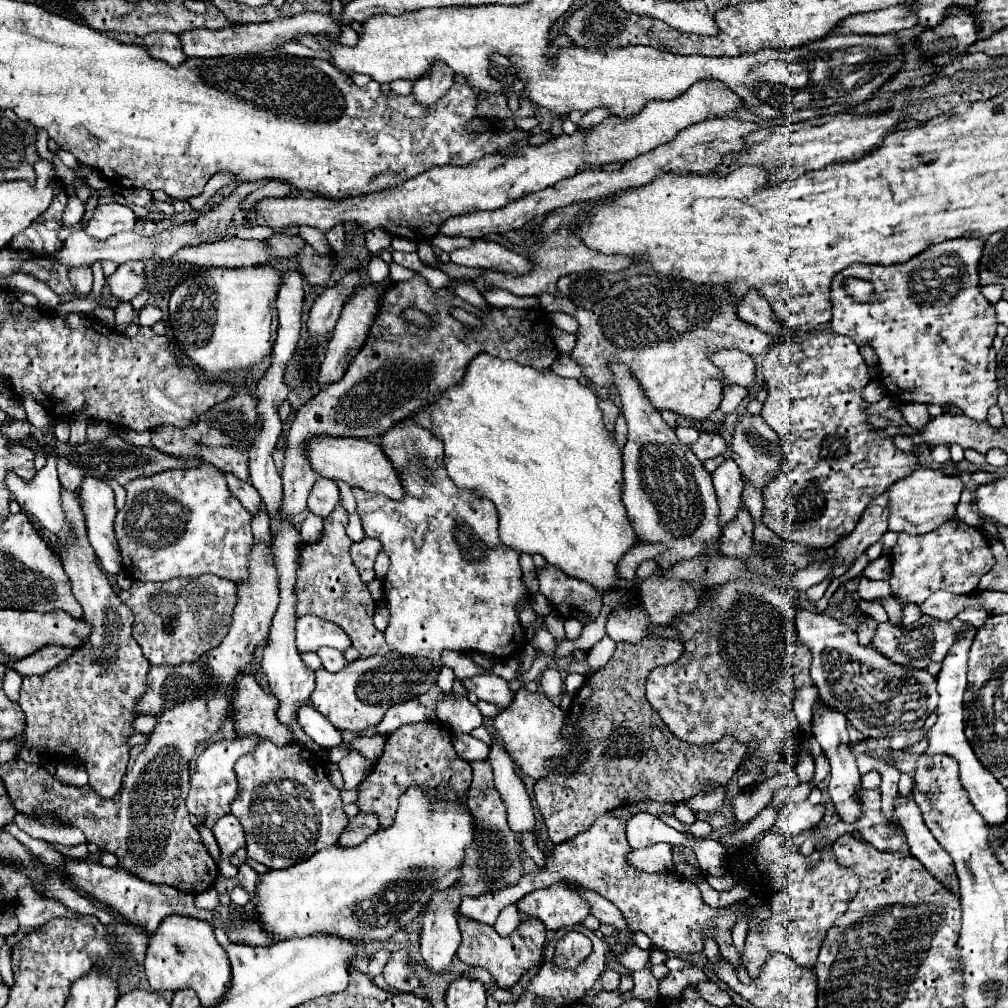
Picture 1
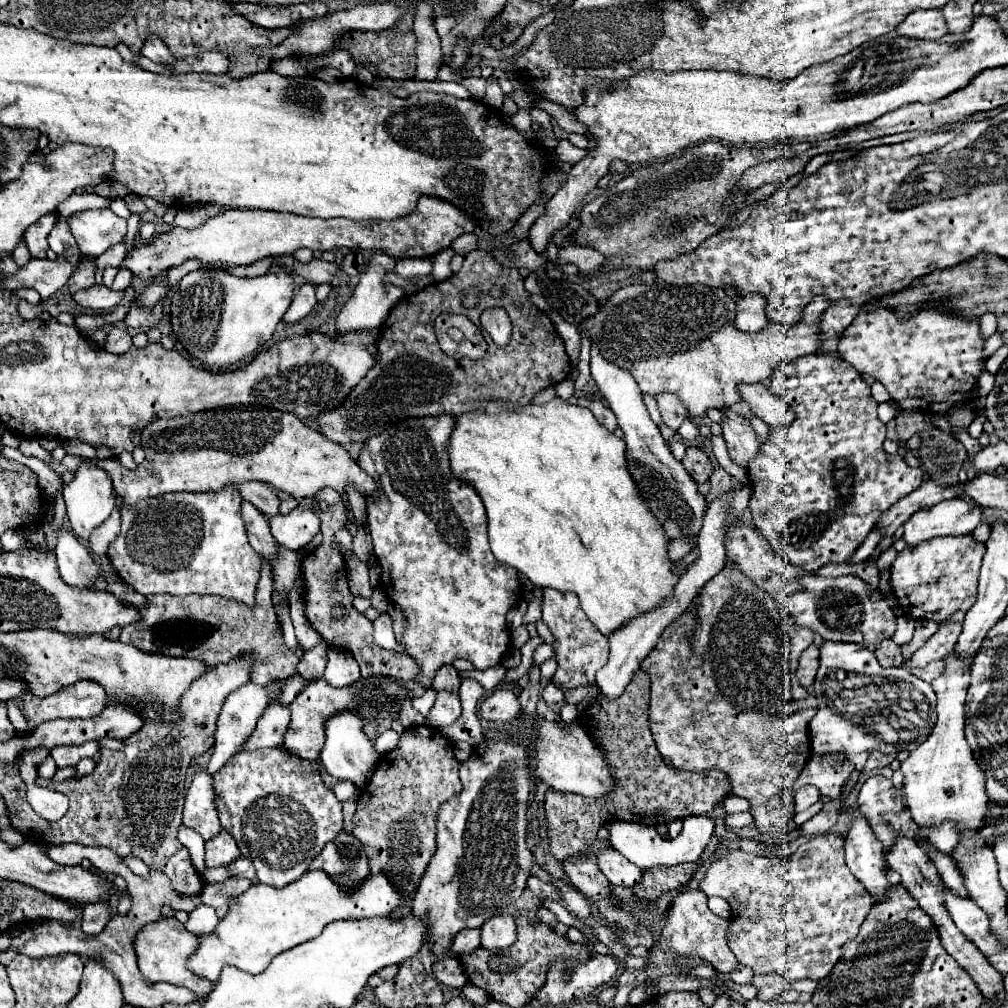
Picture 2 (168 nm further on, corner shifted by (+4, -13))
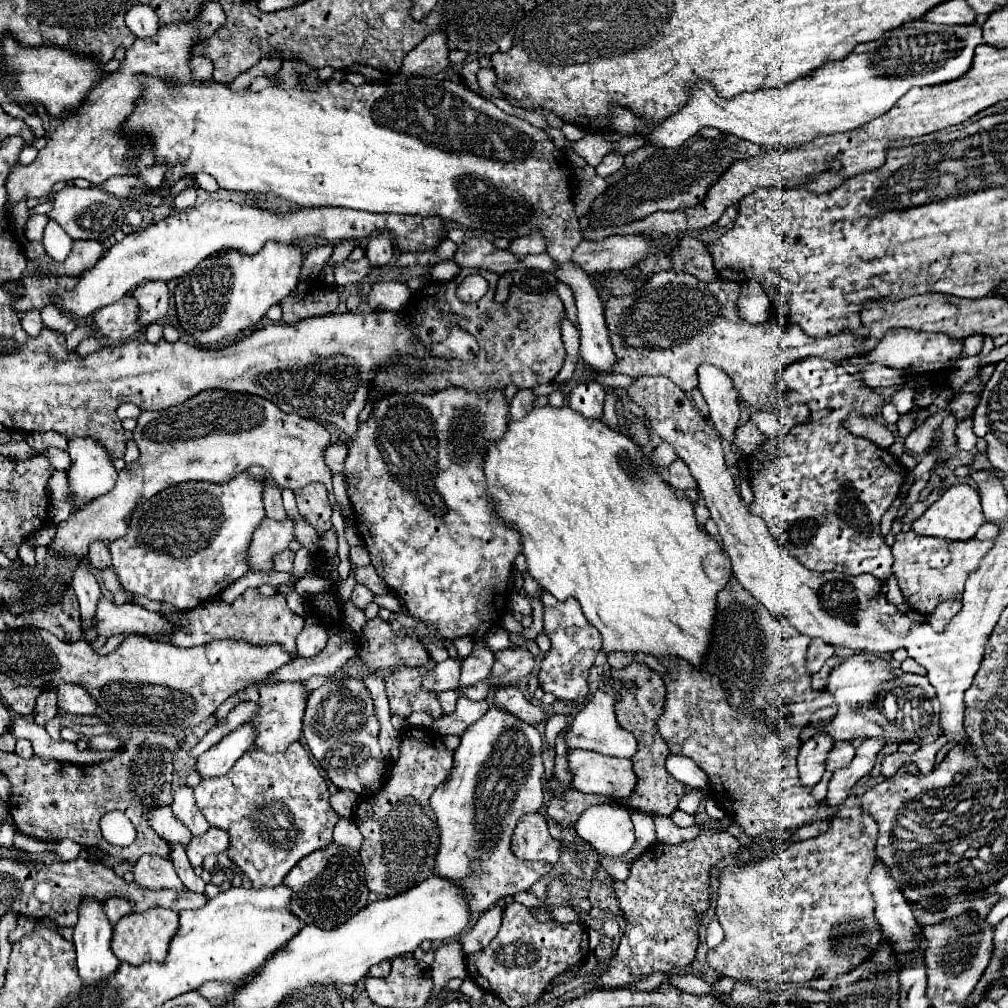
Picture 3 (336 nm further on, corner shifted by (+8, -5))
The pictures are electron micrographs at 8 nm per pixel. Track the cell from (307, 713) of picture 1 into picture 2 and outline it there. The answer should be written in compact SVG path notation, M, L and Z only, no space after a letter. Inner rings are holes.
M344 711L338 713L336 717L326 721L326 743L320 751L320 761L324 765L324 769L336 777L336 779L344 779L344 781L352 781L358 787L364 787L374 769L376 769L376 761L378 761L378 753L374 749L374 745L366 739L364 731L362 731L362 719L356 713Z

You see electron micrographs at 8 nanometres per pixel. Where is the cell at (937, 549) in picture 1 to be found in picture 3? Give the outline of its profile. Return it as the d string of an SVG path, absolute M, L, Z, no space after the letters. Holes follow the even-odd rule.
M912 531L898 533L896 543L892 545L892 555L894 555L892 569L906 603L914 611L928 615L936 609L938 603L962 597L966 577L972 573L972 569L976 569L976 565L992 549L992 545L994 545L992 541L978 541L978 539L948 541L948 539L916 535Z

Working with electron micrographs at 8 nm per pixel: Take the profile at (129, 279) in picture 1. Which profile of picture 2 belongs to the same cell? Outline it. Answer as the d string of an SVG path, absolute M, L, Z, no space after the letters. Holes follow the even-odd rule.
M92 285L90 289L74 293L72 299L78 305L94 309L94 311L98 311L98 309L110 311L110 309L114 309L122 301L124 295L126 295L126 291L114 291L114 289L108 289L104 285Z

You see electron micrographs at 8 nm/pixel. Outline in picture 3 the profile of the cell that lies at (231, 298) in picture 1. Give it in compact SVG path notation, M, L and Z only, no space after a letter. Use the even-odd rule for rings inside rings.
M268 241L256 255L224 249L206 257L188 277L180 277L176 285L174 297L180 325L200 347L210 347L224 337L234 337L254 327L272 305L280 303L296 289L300 269L302 249L276 241Z

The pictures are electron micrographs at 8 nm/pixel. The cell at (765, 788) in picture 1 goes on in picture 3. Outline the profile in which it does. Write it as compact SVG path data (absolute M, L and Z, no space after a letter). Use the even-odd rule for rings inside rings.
M836 741L834 749L828 753L828 761L826 761L826 769L828 771L836 771L840 767L846 767L856 755L856 749L850 741Z

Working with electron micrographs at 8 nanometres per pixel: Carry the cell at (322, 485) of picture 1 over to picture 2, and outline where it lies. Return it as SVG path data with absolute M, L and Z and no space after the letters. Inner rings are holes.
M306 497L288 515L268 519L274 539L288 549L302 549L320 531L320 517L312 497Z

